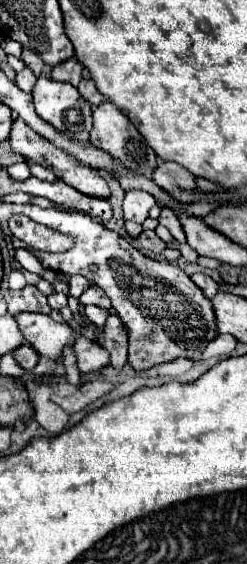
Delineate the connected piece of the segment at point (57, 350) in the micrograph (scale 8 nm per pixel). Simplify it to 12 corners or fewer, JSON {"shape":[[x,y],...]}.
{"shape":[[50,314],[16,316],[40,356],[62,358],[76,332]]}

